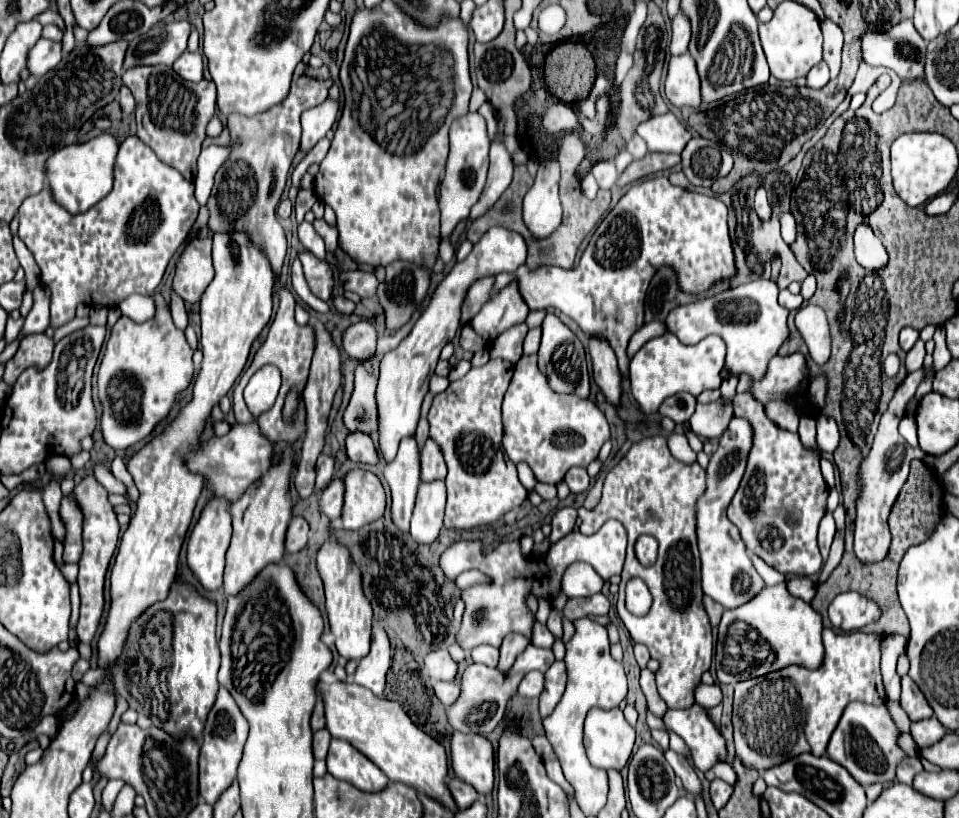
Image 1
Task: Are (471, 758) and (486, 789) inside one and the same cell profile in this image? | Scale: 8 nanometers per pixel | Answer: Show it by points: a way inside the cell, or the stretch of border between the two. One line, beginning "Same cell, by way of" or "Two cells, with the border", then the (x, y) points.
Same cell, by way of (482, 785)

